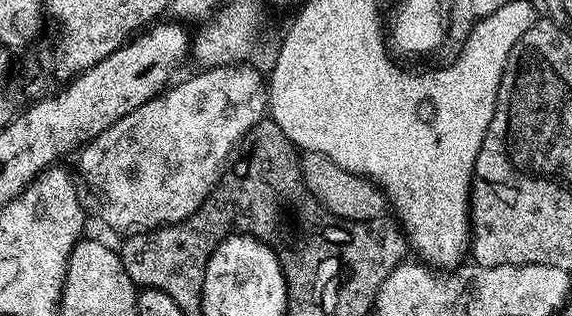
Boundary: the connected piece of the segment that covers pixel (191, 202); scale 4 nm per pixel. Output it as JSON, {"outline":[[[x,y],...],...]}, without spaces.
{"outline":[[[235,63],[218,65],[215,69],[203,68],[195,77],[171,84],[148,103],[136,107],[136,111],[124,115],[124,119],[112,123],[108,131],[91,137],[81,146],[77,157],[78,169],[86,184],[84,197],[88,205],[90,200],[89,208],[98,212],[99,219],[108,228],[129,235],[174,225],[188,219],[206,202],[231,160],[230,152],[239,148],[246,133],[268,113],[267,82],[263,74],[261,77],[248,66]]]}

